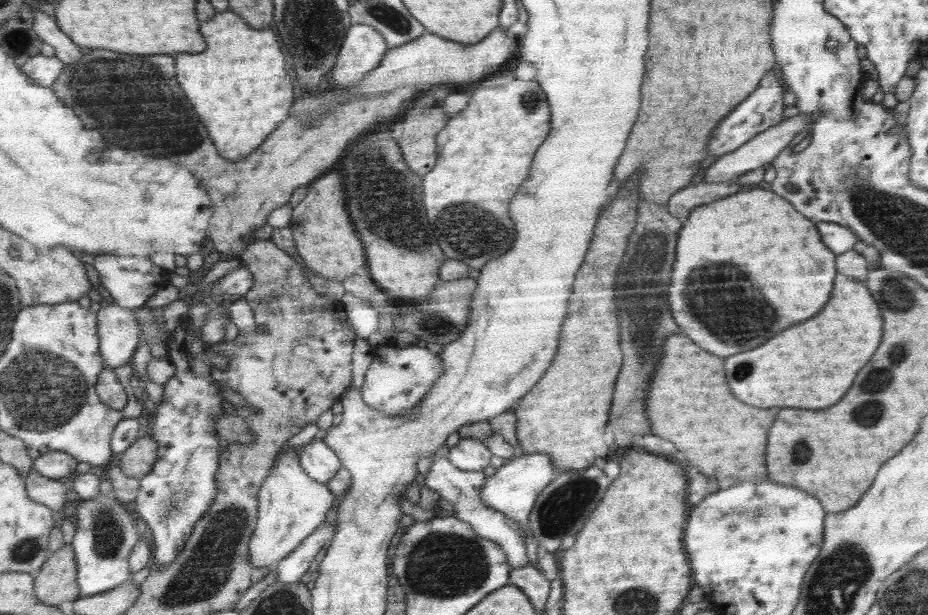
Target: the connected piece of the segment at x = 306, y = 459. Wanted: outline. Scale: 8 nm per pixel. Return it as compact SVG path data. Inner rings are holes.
M313 439L303 445L299 461L308 476L324 484L330 482L342 466L342 461L336 456L334 449L320 439Z

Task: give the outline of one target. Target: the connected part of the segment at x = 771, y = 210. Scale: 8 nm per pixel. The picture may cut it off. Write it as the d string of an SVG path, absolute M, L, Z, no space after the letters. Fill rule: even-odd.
M756 187L696 208L684 223L680 264L676 264L676 284L672 284L672 312L676 312L684 335L708 352L726 358L752 350L788 326L818 314L830 300L834 278L834 254L822 244L816 224L796 212L784 198Z

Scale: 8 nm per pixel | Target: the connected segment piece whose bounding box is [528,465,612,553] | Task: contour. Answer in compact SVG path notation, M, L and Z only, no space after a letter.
M590 466L578 472L559 473L557 477L539 494L538 502L529 514L528 527L534 536L534 545L546 548L548 552L558 552L562 536L578 534L610 486L610 478L597 466Z

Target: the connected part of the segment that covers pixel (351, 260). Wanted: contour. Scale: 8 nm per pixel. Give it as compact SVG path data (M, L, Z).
M337 168L332 173L326 173L320 180L307 186L307 194L304 200L292 210L292 216L289 220L289 227L292 229L293 238L297 244L298 258L302 260L310 272L318 277L328 280L337 280L342 283L346 278L356 274L360 267L366 266L364 262L364 250L358 234L354 232L350 224L350 218L346 212L342 212L344 206L344 188L342 188L342 178L344 173Z

